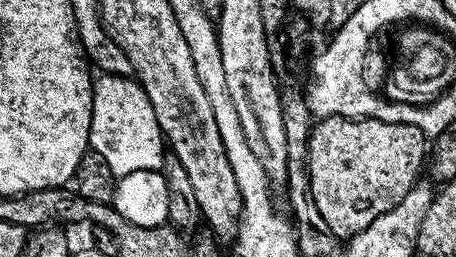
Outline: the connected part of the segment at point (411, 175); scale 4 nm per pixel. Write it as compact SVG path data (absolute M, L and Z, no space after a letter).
M341 115L320 119L309 135L309 178L311 195L315 198L324 228L338 240L348 240L363 232L373 220L378 220L385 212L391 212L391 208L403 200L418 182L426 162L426 134L411 124L344 118Z

